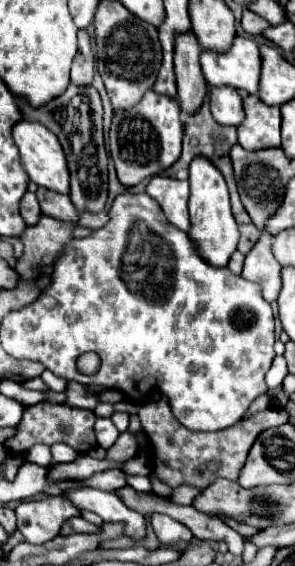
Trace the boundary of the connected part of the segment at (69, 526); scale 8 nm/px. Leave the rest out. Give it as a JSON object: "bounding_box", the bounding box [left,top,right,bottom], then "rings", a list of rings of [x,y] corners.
{"bounding_box":[60,517,100,535],"rings":[[[76,517],[76,519],[68,519],[64,521],[64,527],[60,529],[60,535],[72,535],[72,533],[98,533],[100,527],[84,521],[82,517]]]}

